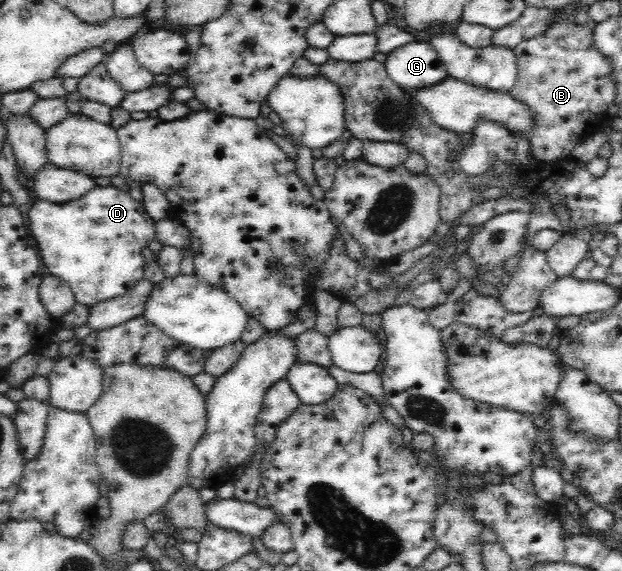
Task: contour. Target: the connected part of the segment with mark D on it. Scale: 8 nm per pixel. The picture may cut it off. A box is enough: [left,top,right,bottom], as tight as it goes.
[27,184,156,307]

